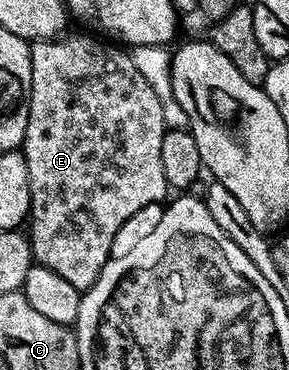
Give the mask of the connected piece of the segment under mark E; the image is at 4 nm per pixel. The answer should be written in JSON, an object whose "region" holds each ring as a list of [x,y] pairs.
{"region":[[[63,34],[50,40],[36,40],[31,44],[31,101],[29,102],[29,122],[21,145],[21,153],[28,164],[28,182],[31,191],[29,239],[34,263],[53,270],[53,274],[61,274],[61,278],[66,278],[71,285],[77,286],[80,290],[86,290],[95,285],[105,262],[112,258],[111,247],[114,246],[115,235],[122,230],[123,223],[133,219],[138,212],[145,211],[150,204],[162,205],[168,199],[169,187],[161,166],[161,140],[165,125],[161,98],[157,98],[157,90],[153,90],[153,86],[145,82],[141,70],[137,70],[130,51],[124,50],[118,43],[108,42],[103,38],[94,40],[91,36],[67,35]]]}

